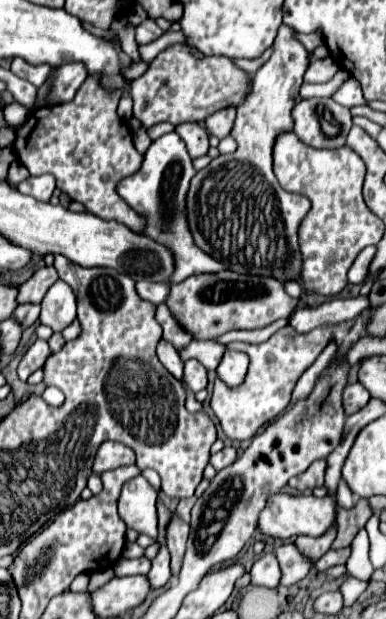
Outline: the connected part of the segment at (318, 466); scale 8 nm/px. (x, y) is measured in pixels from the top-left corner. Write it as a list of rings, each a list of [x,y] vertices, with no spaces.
[[[315,460],[303,474],[291,478],[289,486],[295,488],[295,490],[299,490],[299,492],[323,486],[323,482],[325,482],[325,468],[327,468],[325,460]]]

